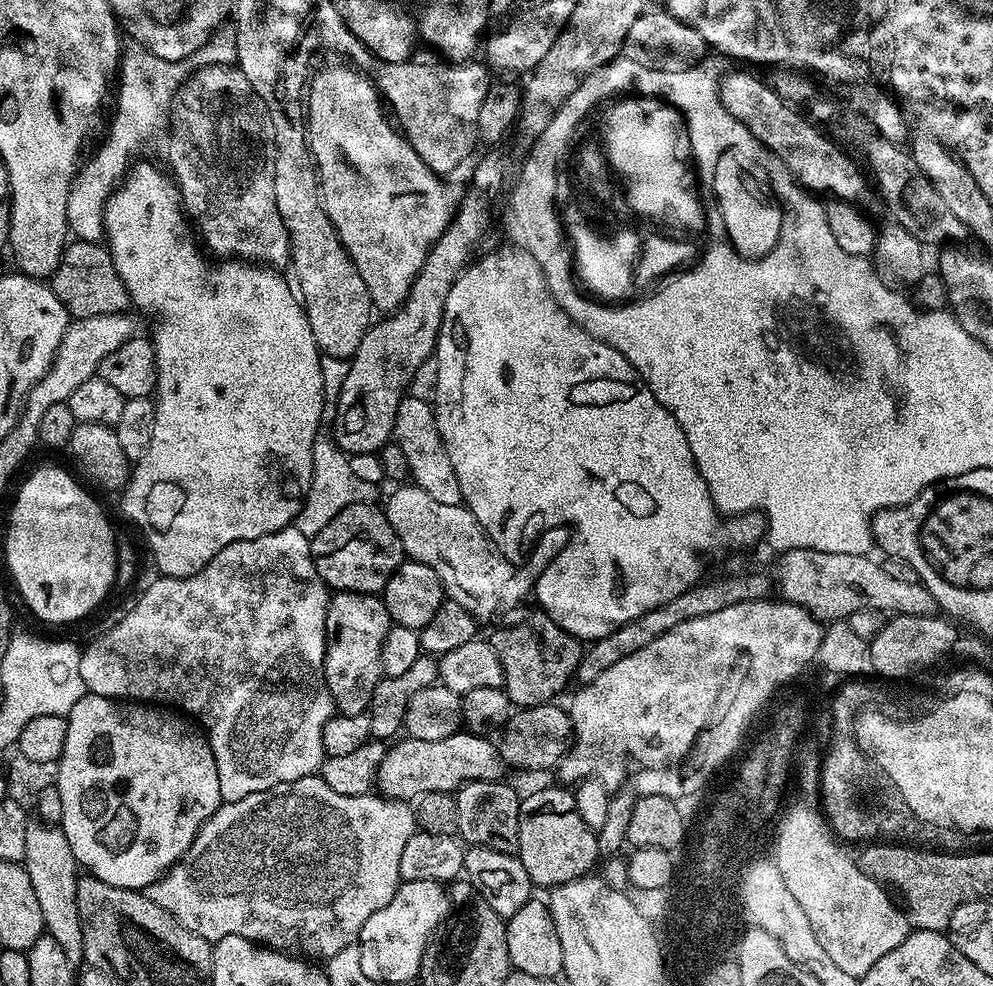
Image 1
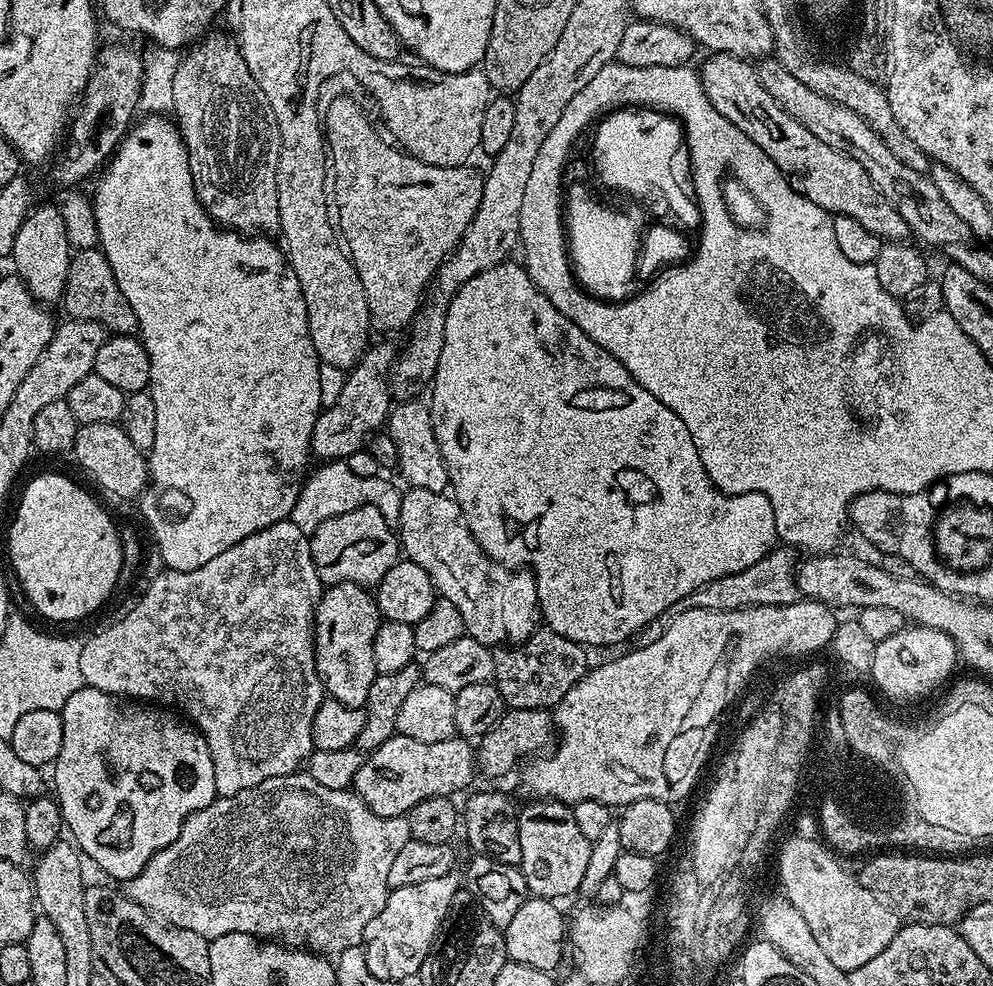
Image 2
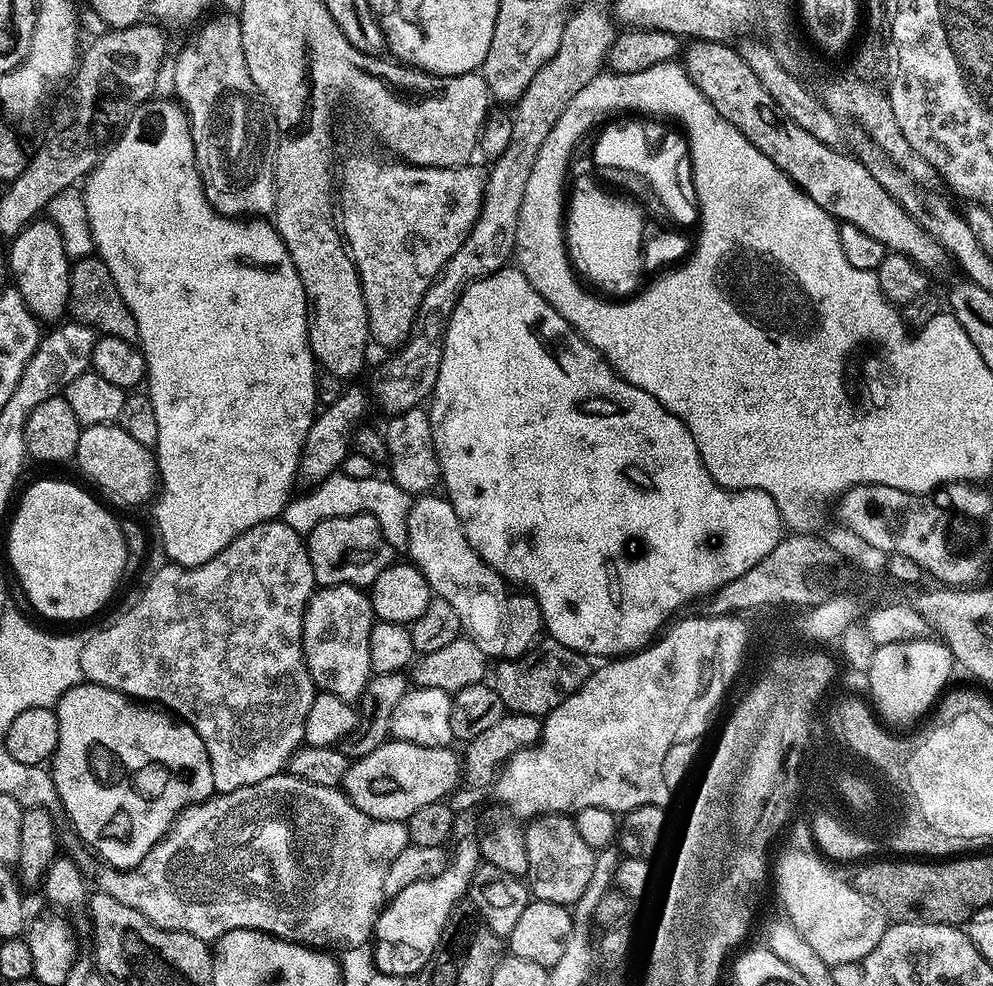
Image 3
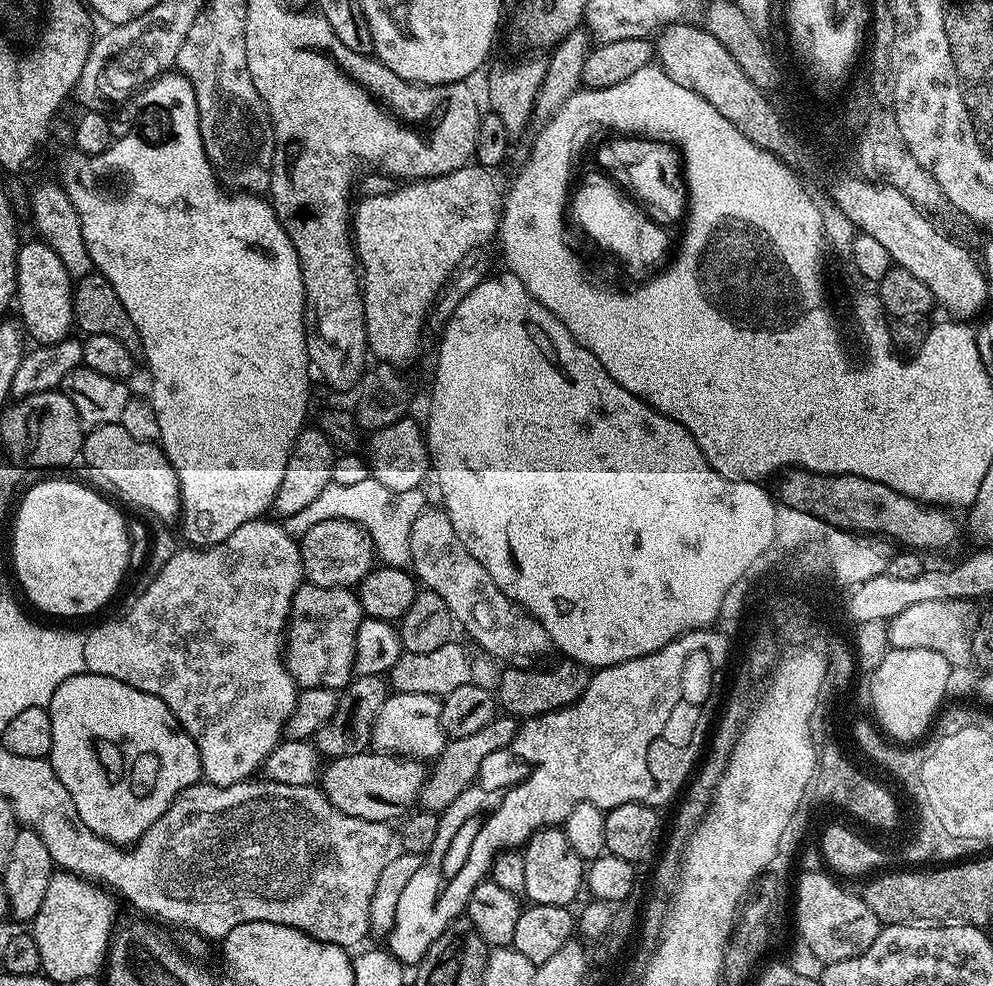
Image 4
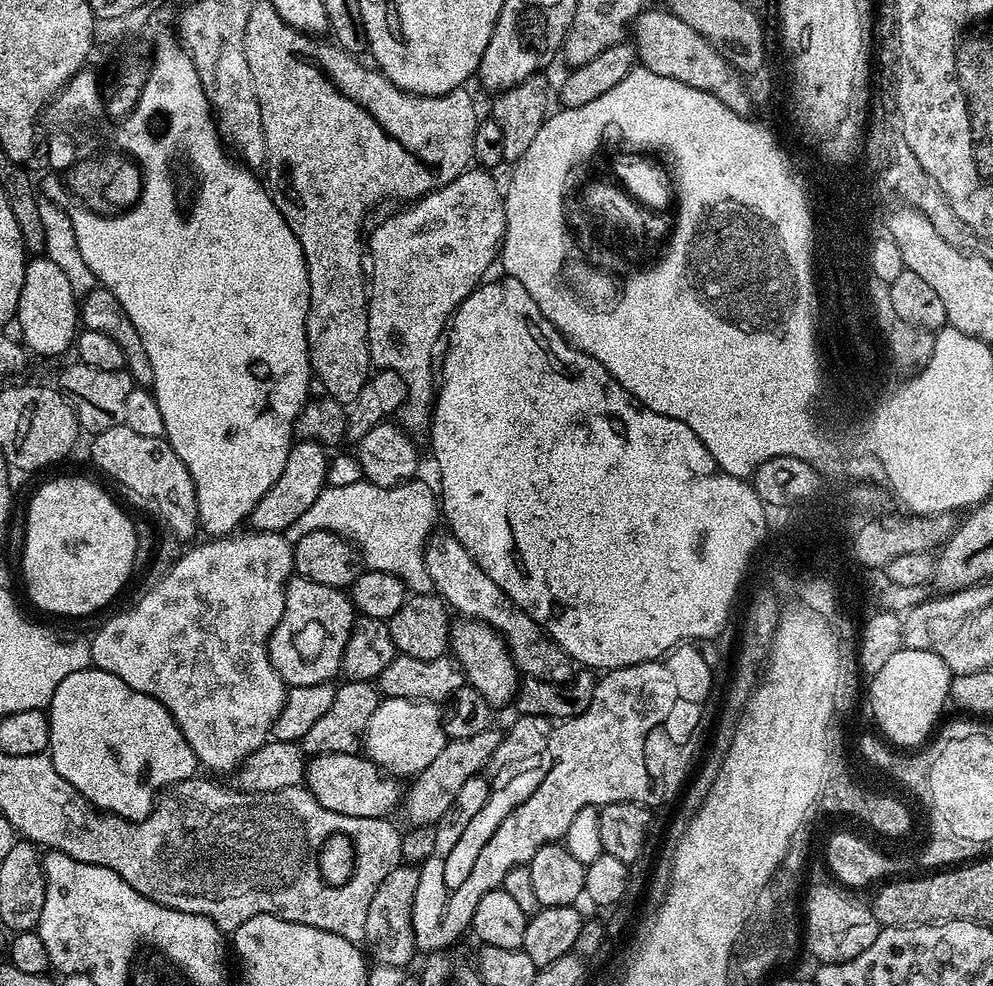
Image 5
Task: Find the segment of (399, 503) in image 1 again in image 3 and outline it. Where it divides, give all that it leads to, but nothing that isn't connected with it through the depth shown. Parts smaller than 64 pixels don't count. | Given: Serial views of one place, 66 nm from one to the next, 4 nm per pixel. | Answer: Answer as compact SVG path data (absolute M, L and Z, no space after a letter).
M424 494L412 501L412 509L408 515L408 546L406 549L407 555L412 555L409 556L411 563L415 564L416 569L418 569L426 578L426 582L432 587L433 593L437 596L441 596L446 602L450 602L450 606L454 606L454 614L458 614L463 635L467 637L467 639L474 641L478 646L478 650L482 650L484 656L499 662L501 660L524 655L529 648L537 643L538 637L541 635L539 632L542 632L540 607L538 606L535 596L531 594L520 594L524 596L508 596L508 588L510 589L509 581L505 580L503 576L499 576L499 574L497 574L496 571L493 570L493 568L491 568L491 566L489 566L489 564L486 563L486 561L470 546L470 542L466 538L466 534L460 525L458 514L454 514L454 506L443 495L436 495L437 494Z

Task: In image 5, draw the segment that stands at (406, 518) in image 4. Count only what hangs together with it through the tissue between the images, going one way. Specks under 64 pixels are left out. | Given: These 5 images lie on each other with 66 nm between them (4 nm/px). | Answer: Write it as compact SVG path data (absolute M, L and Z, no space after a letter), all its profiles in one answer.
M361 478L358 482L354 482L354 486L325 487L324 491L318 494L314 506L310 506L306 514L301 514L294 522L290 522L290 526L283 532L283 535L289 544L295 546L303 536L314 530L326 530L338 534L355 545L363 563L365 560L368 563L365 565L371 571L394 574L398 579L404 581L405 589L419 594L432 588L432 579L424 565L424 546L433 535L432 527L436 524L436 516L438 520L437 493L433 485L431 488L430 485L423 484L420 478L405 480L404 483L396 484L392 488L374 486Z

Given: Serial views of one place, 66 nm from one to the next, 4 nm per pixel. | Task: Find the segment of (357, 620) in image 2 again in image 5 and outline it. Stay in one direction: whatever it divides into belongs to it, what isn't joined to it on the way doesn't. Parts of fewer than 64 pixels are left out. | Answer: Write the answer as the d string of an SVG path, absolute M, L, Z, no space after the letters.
M293 575L284 589L284 609L280 621L268 639L268 657L274 670L284 679L285 685L293 688L327 684L341 675L340 663L342 650L346 650L346 642L352 633L352 625L358 619L347 591L330 586L322 586L322 582L310 582L305 576Z

